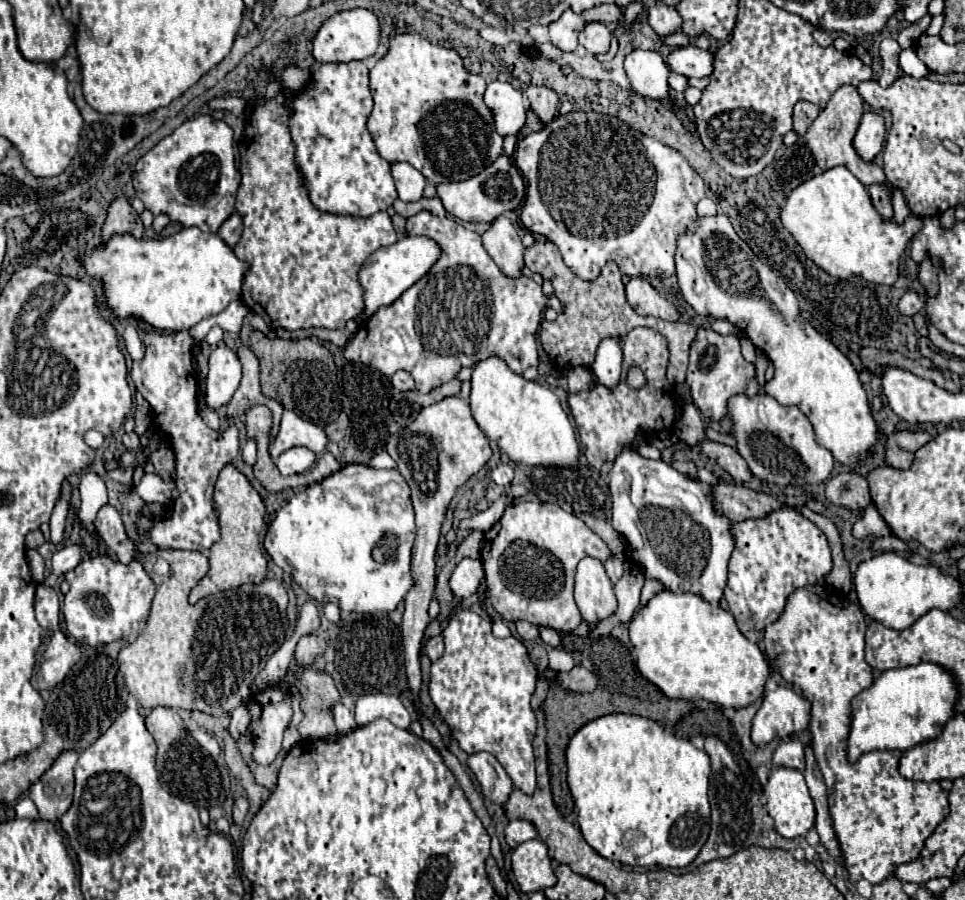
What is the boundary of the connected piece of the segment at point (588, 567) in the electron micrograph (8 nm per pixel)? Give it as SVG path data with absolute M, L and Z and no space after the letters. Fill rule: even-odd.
M584 557L576 569L574 599L582 613L582 619L594 629L598 623L610 619L616 611L614 589L604 573L604 565L598 559Z

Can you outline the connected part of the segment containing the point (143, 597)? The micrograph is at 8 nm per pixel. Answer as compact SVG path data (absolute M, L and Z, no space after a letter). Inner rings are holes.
M106 555L90 557L74 571L66 573L66 581L70 583L70 591L64 597L62 613L68 633L84 645L100 645L134 637L140 631L154 597L154 583L140 561L122 565Z

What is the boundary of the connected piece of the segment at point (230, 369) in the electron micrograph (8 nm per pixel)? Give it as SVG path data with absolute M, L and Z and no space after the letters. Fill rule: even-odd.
M226 345L216 347L210 355L210 371L206 377L206 405L212 411L228 405L240 385L240 377L238 355Z

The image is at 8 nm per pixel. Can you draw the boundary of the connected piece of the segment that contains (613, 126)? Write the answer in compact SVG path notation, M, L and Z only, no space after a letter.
M572 111L568 115L558 115L552 123L548 123L542 131L538 133L530 133L528 137L524 137L518 143L518 149L514 151L514 159L516 159L516 167L522 173L524 181L526 181L526 199L524 205L520 207L520 221L522 225L530 231L530 233L538 233L544 235L548 241L552 241L562 257L564 263L572 269L574 275L578 275L582 281L594 281L602 267L610 261L614 261L624 277L672 277L676 273L674 267L674 253L676 253L676 239L678 235L682 235L682 231L688 231L690 223L694 223L698 219L696 215L696 205L700 199L706 197L706 185L702 181L702 177L688 165L688 161L672 147L660 143L654 137L648 135L640 135L640 131L634 131L630 127L626 127L626 123L622 123L616 117L610 115L600 115L600 113L584 113L584 111Z

